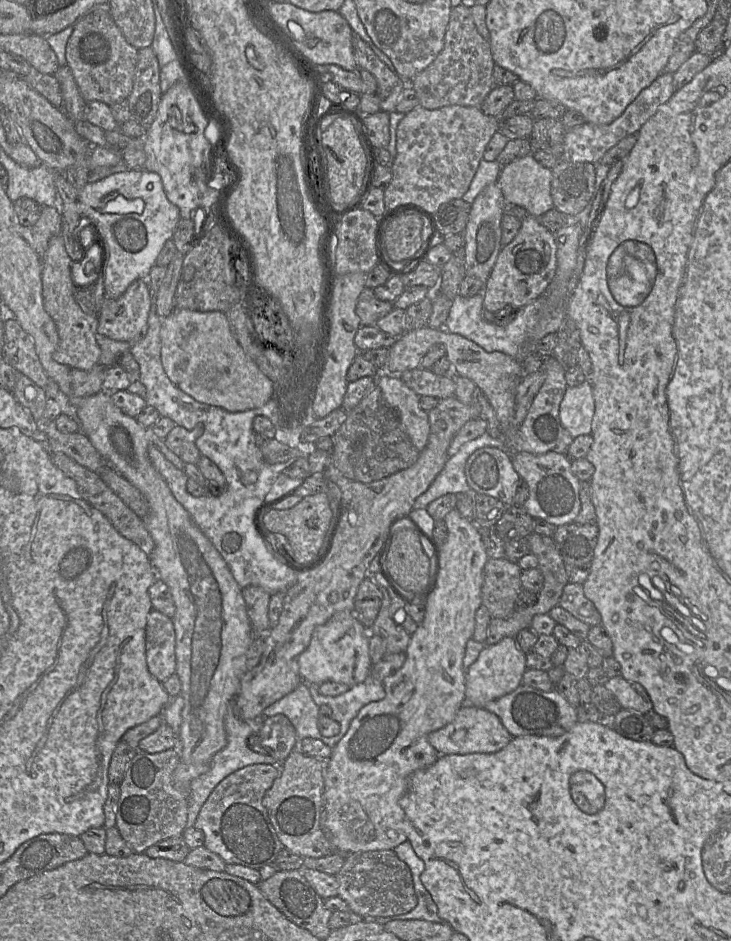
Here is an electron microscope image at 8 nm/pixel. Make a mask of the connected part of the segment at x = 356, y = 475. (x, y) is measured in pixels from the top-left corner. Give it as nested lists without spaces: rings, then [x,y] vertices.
[[[377,385],[348,412],[347,419],[333,435],[332,464],[353,481],[370,483],[385,478],[413,465],[419,453],[403,430],[398,412],[386,402]]]

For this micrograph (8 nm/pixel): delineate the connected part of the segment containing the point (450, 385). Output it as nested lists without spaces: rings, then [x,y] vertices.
[[[421,367],[399,374],[401,380],[418,396],[433,396],[439,400],[454,397],[455,375],[437,375]]]

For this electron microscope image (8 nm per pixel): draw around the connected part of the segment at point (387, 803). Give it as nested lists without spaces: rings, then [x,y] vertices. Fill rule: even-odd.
[[[457,508],[452,509],[445,516],[444,521],[448,529],[448,535],[445,542],[439,546],[440,552],[438,573],[436,573],[436,587],[426,602],[426,611],[423,622],[418,624],[417,630],[411,634],[410,643],[406,651],[406,660],[400,669],[383,680],[382,683],[386,691],[385,698],[379,701],[370,702],[360,709],[356,717],[351,721],[346,734],[336,746],[332,748],[330,758],[324,762],[324,795],[321,827],[323,831],[324,825],[330,830],[336,839],[337,851],[358,852],[394,849],[404,841],[408,840],[407,835],[402,828],[405,819],[405,812],[400,805],[400,800],[407,792],[411,775],[418,770],[432,766],[440,757],[438,751],[428,741],[428,735],[452,722],[457,711],[463,704],[465,704],[466,670],[463,667],[463,658],[465,655],[466,644],[469,639],[473,638],[476,611],[482,605],[481,589],[483,583],[483,568],[489,557],[486,553],[479,528],[473,521],[464,518]]]

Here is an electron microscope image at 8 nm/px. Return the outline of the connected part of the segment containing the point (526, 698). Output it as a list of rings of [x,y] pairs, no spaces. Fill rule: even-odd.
[[[521,684],[514,691],[485,705],[496,714],[513,737],[537,735],[559,737],[568,732],[577,722],[577,707],[572,706],[556,689],[542,691]]]

